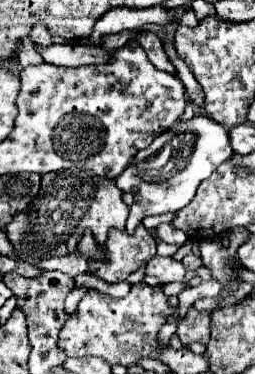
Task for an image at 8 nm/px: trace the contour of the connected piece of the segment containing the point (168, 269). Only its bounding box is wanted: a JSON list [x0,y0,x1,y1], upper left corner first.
[146,257,184,285]

